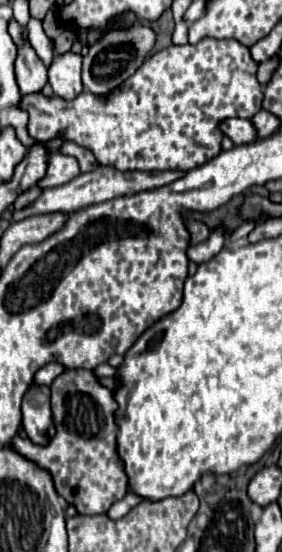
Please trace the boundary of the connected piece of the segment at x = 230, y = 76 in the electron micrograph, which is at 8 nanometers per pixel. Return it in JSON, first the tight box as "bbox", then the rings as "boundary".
{"bbox":[21,38,263,172],"boundary":[[[205,38],[199,44],[171,44],[169,48],[155,52],[119,88],[111,90],[111,96],[95,96],[83,90],[75,100],[67,102],[57,96],[45,98],[43,94],[29,94],[23,96],[21,104],[29,112],[27,128],[35,140],[73,140],[91,150],[101,166],[141,172],[191,170],[221,152],[223,132],[219,124],[223,120],[253,118],[261,110],[263,92],[255,74],[257,62],[251,58],[247,46],[237,40]]]}

